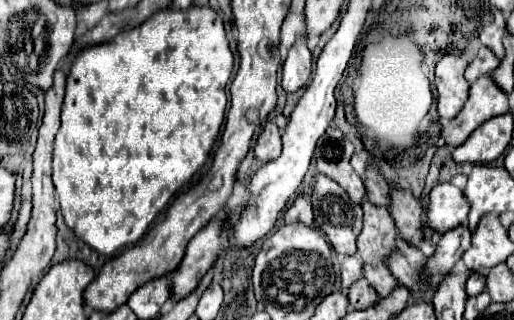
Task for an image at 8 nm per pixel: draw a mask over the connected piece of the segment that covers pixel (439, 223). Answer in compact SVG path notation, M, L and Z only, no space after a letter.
M451 182L439 184L429 194L427 206L427 224L433 232L445 234L467 220L469 202L463 192Z

